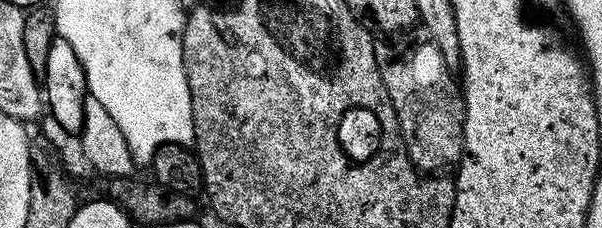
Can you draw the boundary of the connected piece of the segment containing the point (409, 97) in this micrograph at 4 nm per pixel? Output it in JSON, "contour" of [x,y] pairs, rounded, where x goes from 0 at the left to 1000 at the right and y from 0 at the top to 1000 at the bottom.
{"contour":[[[719,184],[694,193],[663,246],[641,193],[630,189],[628,303],[635,316],[635,351],[641,368],[641,412],[648,425],[648,461],[654,469],[661,513],[661,570],[664,614],[673,636],[671,662],[678,697],[686,711],[689,737],[701,763],[728,763],[733,737],[759,724],[767,693],[767,575],[771,570],[771,518],[774,513],[774,456],[769,447],[762,390],[748,368],[728,368],[734,329],[744,316],[738,254],[731,219]]]}

